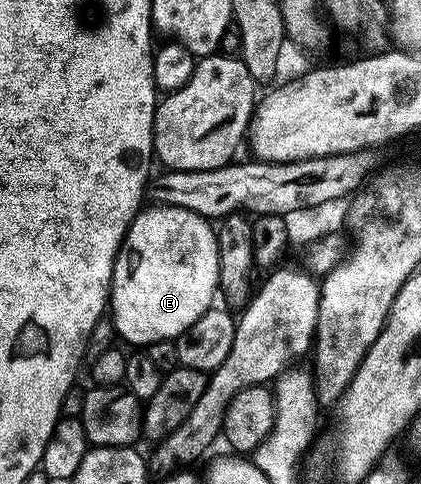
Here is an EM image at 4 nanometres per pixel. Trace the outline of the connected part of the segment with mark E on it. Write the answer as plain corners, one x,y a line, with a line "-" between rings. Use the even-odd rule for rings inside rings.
158,204
148,205
146,208
140,209
139,213
131,221
131,227
127,230
127,235
123,237
123,245
119,247
119,254
115,258
115,270
111,274
111,292
109,295
109,317
115,323
115,333
120,339
123,338
133,345
139,346
135,348
146,348
151,342
161,341
163,339
176,339
185,332
185,328
189,328
189,324
193,324
193,320
197,320
204,314
206,310
212,309
215,298
215,289
220,289
219,280
219,246
216,238
216,227
212,225
206,218
202,218
197,212
189,212
185,208
177,208
176,206
160,206

